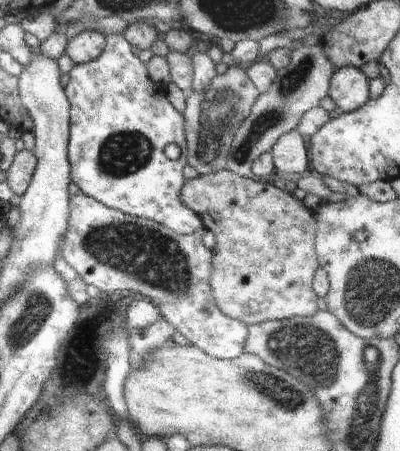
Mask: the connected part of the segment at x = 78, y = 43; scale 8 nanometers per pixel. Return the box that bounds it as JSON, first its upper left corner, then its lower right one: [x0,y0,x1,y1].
[64,31,107,65]

